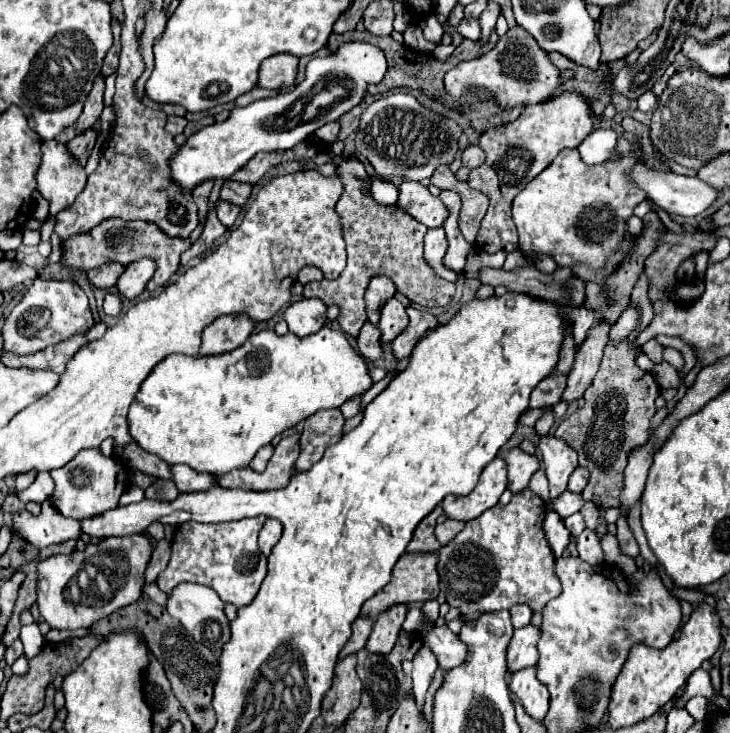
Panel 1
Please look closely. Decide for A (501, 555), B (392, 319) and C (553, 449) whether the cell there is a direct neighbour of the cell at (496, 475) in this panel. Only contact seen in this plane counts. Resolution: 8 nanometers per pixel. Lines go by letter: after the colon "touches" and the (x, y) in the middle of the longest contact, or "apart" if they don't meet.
A: touches (482, 514)
B: apart
C: apart

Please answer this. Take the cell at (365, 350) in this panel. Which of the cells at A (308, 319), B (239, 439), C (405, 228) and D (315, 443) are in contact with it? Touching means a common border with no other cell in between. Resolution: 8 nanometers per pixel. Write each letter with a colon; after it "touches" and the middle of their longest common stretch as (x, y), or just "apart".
A: apart
B: touches (362, 356)
C: touches (361, 327)
D: apart

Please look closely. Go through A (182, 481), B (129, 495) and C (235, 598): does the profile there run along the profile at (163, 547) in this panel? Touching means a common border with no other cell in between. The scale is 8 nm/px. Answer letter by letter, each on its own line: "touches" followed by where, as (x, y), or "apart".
A: apart
B: apart
C: touches (168, 560)

